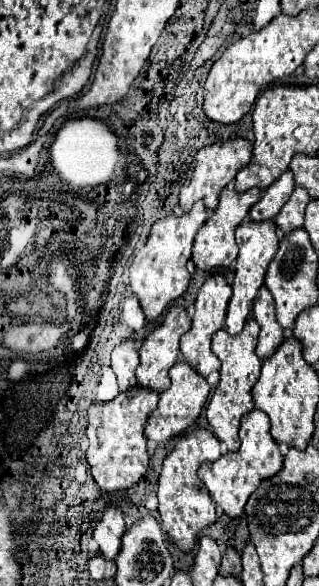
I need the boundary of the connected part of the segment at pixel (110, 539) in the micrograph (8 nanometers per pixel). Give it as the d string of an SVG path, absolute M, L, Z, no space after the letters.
M108 507L94 531L94 539L100 545L100 553L106 555L106 559L116 559L124 531L126 531L126 523L124 523L122 509Z

